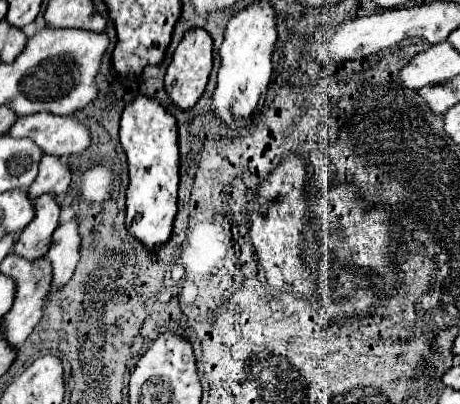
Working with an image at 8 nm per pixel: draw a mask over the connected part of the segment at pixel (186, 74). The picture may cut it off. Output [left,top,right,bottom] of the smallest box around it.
[165,28,213,110]

